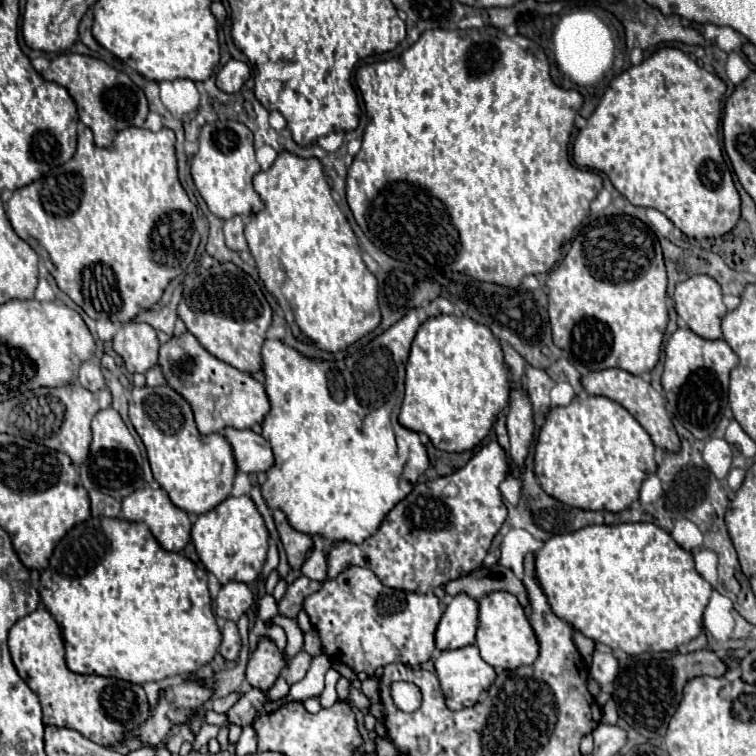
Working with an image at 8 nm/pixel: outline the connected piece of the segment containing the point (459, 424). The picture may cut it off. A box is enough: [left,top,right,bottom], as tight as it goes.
[398,315,510,451]

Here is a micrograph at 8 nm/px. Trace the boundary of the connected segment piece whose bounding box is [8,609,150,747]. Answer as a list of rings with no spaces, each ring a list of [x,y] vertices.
[[[36,609],[18,619],[10,629],[8,647],[18,675],[42,703],[44,725],[74,729],[102,747],[118,747],[126,741],[128,731],[148,721],[148,699],[140,685],[98,675],[78,675],[66,667],[60,627],[46,609]]]

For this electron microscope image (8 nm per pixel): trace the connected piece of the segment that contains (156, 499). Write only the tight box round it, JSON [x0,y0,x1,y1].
[122,487,190,551]

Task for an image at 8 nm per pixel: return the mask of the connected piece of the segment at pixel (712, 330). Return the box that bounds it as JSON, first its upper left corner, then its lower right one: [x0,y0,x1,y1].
[676,275,726,339]

